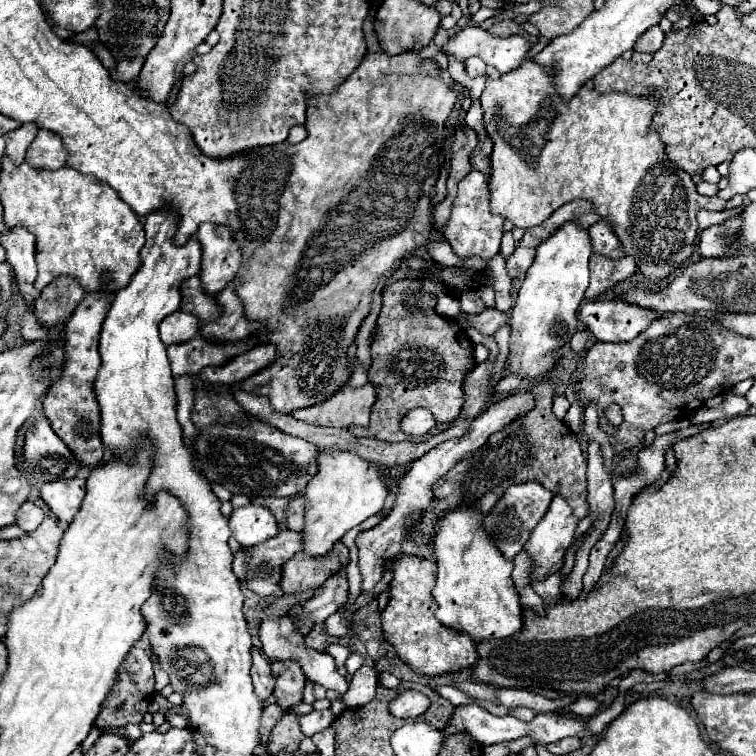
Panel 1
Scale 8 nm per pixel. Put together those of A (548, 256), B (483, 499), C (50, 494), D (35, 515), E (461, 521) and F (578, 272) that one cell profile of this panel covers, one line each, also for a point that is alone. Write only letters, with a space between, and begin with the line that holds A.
A F
B
C
D
E

